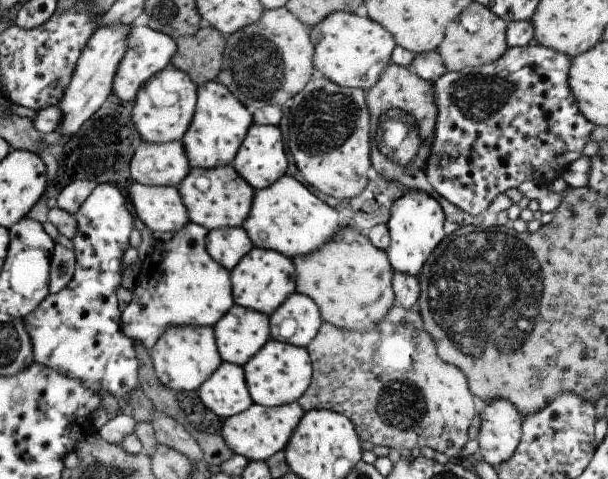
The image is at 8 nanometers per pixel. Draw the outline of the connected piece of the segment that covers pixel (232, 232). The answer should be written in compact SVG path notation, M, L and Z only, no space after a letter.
M240 226L208 230L205 247L208 256L228 271L253 249L248 235Z

